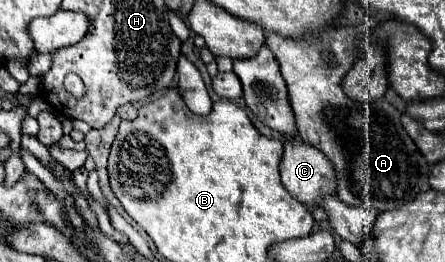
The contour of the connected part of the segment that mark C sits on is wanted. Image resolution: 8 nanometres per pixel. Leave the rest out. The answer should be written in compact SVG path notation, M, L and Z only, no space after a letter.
M299 138L283 140L283 160L279 168L283 186L303 206L321 206L323 196L335 194L335 172L331 170L331 162L327 162L327 158L319 150L303 144Z

